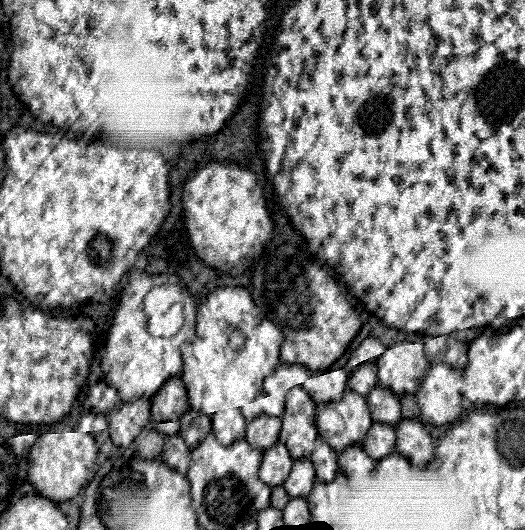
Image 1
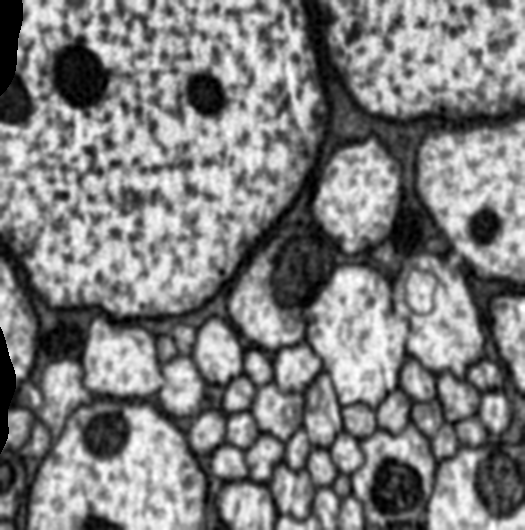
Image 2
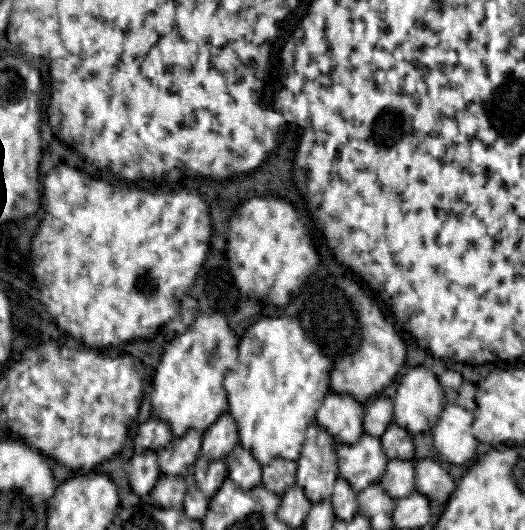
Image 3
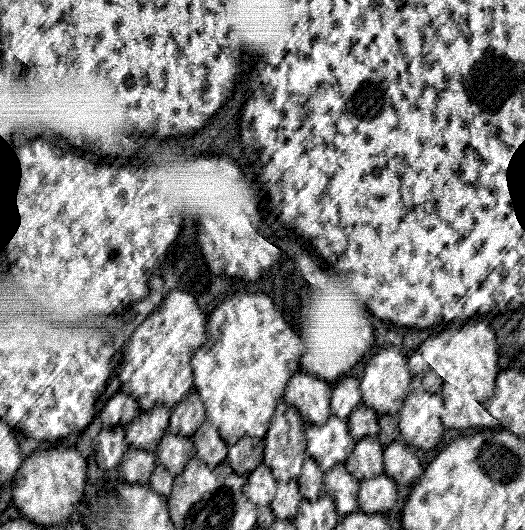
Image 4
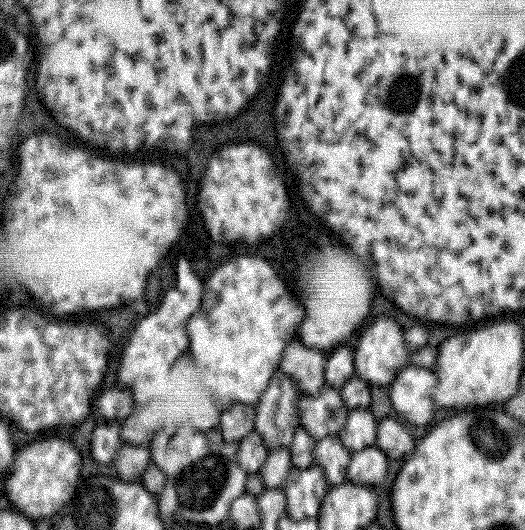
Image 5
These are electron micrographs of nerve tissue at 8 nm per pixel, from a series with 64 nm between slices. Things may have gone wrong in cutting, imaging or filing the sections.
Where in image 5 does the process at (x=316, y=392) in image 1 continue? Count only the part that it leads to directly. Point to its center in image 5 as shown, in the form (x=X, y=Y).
(x=308, y=367)

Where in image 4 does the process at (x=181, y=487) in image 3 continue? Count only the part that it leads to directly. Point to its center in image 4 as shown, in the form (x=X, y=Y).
(x=138, y=467)

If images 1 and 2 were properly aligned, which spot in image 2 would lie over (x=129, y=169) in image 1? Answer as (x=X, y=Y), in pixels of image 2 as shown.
(x=453, y=148)

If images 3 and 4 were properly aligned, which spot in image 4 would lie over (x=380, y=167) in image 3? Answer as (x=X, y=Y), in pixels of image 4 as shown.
(x=327, y=129)

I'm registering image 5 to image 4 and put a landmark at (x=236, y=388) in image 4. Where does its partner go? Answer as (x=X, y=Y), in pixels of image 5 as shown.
(x=232, y=356)

